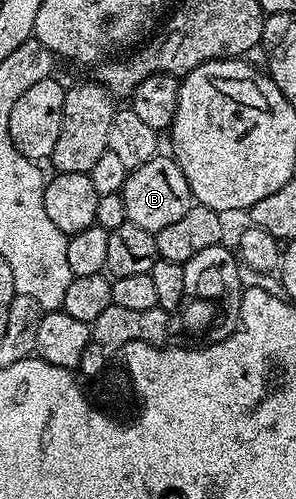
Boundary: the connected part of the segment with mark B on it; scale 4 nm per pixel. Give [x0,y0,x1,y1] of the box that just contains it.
[119,153,195,233]

